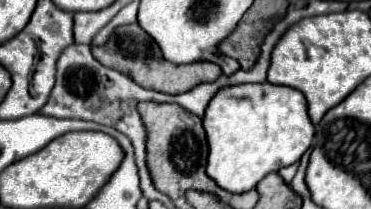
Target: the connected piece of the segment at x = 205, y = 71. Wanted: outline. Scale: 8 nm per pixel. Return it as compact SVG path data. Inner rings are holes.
M138 23L132 25L122 25L118 29L114 29L114 33L108 37L106 45L102 47L92 47L92 55L96 57L96 61L100 61L106 67L118 69L120 73L132 77L138 85L146 87L146 89L154 89L154 91L162 91L162 93L186 93L192 87L200 85L200 83L208 83L214 81L216 77L222 75L222 69L216 63L208 63L208 61L198 61L198 63L190 63L190 65L174 65L170 61L166 61L158 49L158 45L148 37L148 33L144 33L144 29Z

